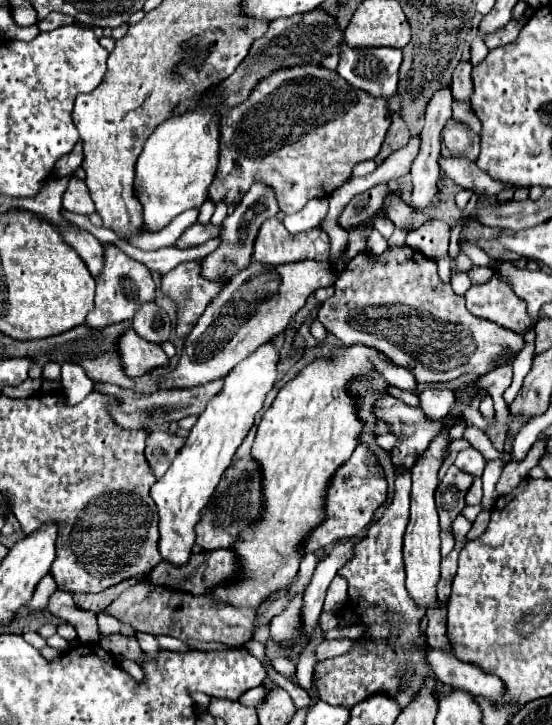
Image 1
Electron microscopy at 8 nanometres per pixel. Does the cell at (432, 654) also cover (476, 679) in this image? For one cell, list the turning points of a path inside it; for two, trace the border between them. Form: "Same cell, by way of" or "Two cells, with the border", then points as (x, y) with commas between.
Same cell, by way of (454, 664)

